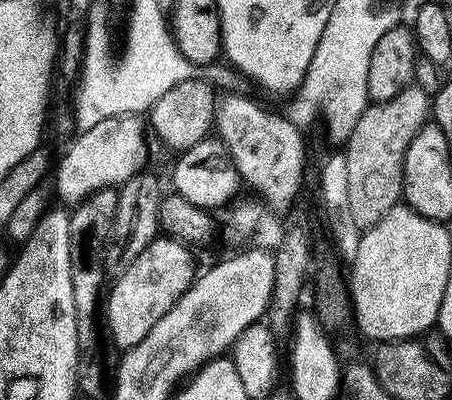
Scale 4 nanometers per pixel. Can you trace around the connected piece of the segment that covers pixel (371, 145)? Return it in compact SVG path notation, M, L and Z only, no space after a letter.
M410 85L403 89L391 101L382 103L370 102L365 112L359 117L358 124L349 139L343 143L343 154L347 161L347 205L344 210L349 213L349 220L359 229L373 227L395 206L402 202L401 186L403 185L403 157L411 137L415 137L422 125L431 115L431 96L421 87Z

